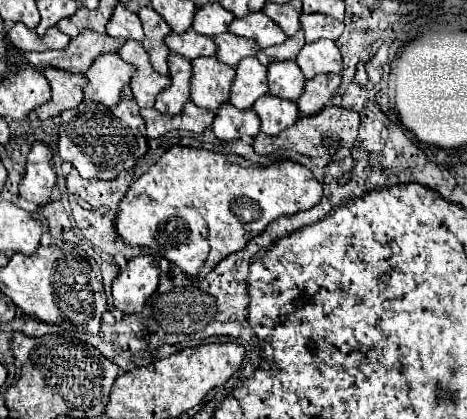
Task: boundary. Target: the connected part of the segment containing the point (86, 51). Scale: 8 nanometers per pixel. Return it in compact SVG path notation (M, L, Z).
M83 30L77 38L69 42L63 50L45 50L23 54L27 62L43 70L45 66L57 66L61 70L85 74L97 54L117 52L125 44L125 38L113 38L109 34L97 34L93 30Z

